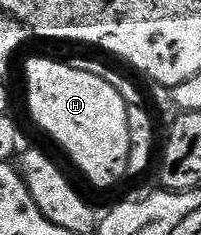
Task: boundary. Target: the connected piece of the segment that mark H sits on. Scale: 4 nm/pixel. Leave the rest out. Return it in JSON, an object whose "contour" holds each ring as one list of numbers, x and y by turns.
{"contour":[[33,57,25,65,25,89,29,92,29,113,33,121,49,137,54,137,61,144,61,149,77,164,77,169,93,185,101,189,109,189,120,177,126,176,125,168,131,147,131,135,127,123,129,106,125,104,123,95,111,87,111,83,103,83,99,75,91,75,79,70,72,63,52,61,49,57]]}

